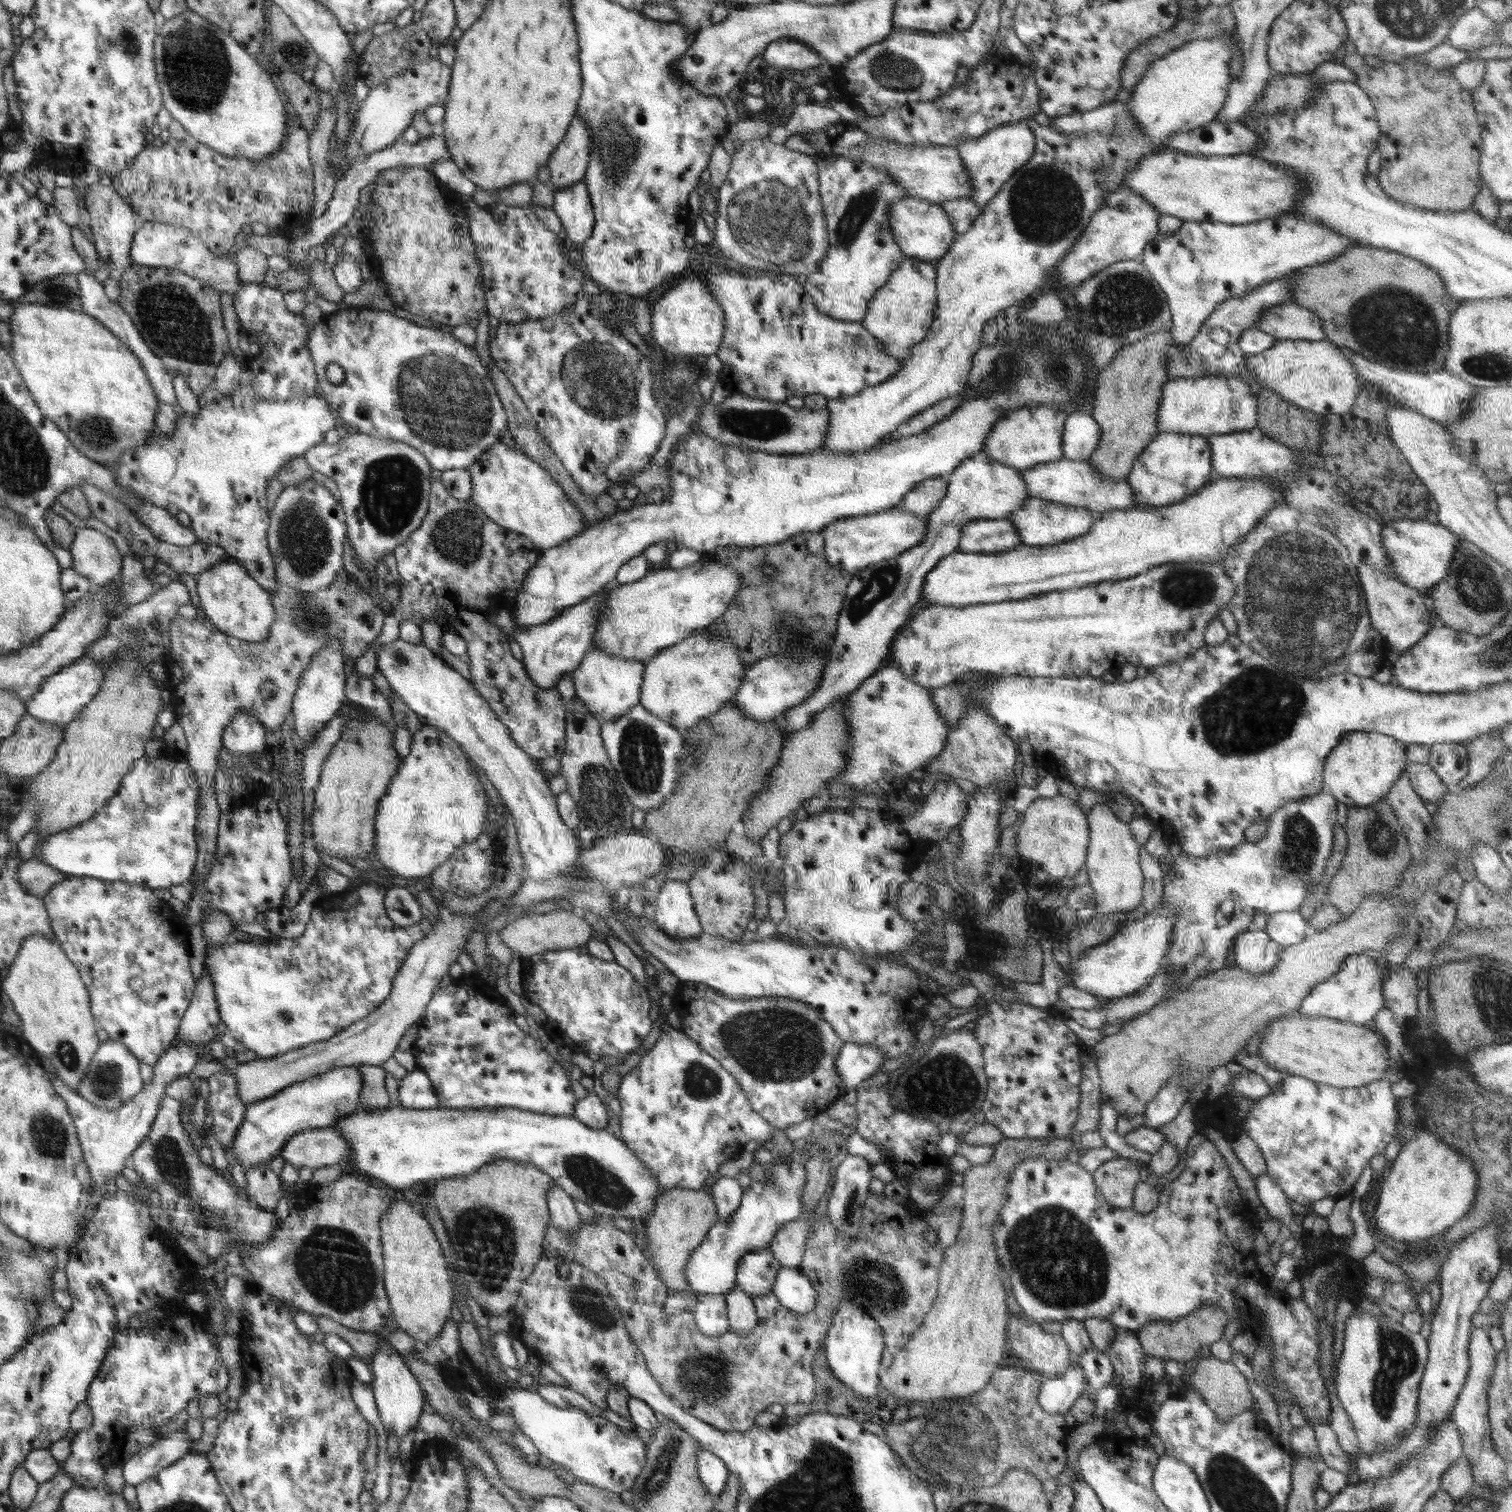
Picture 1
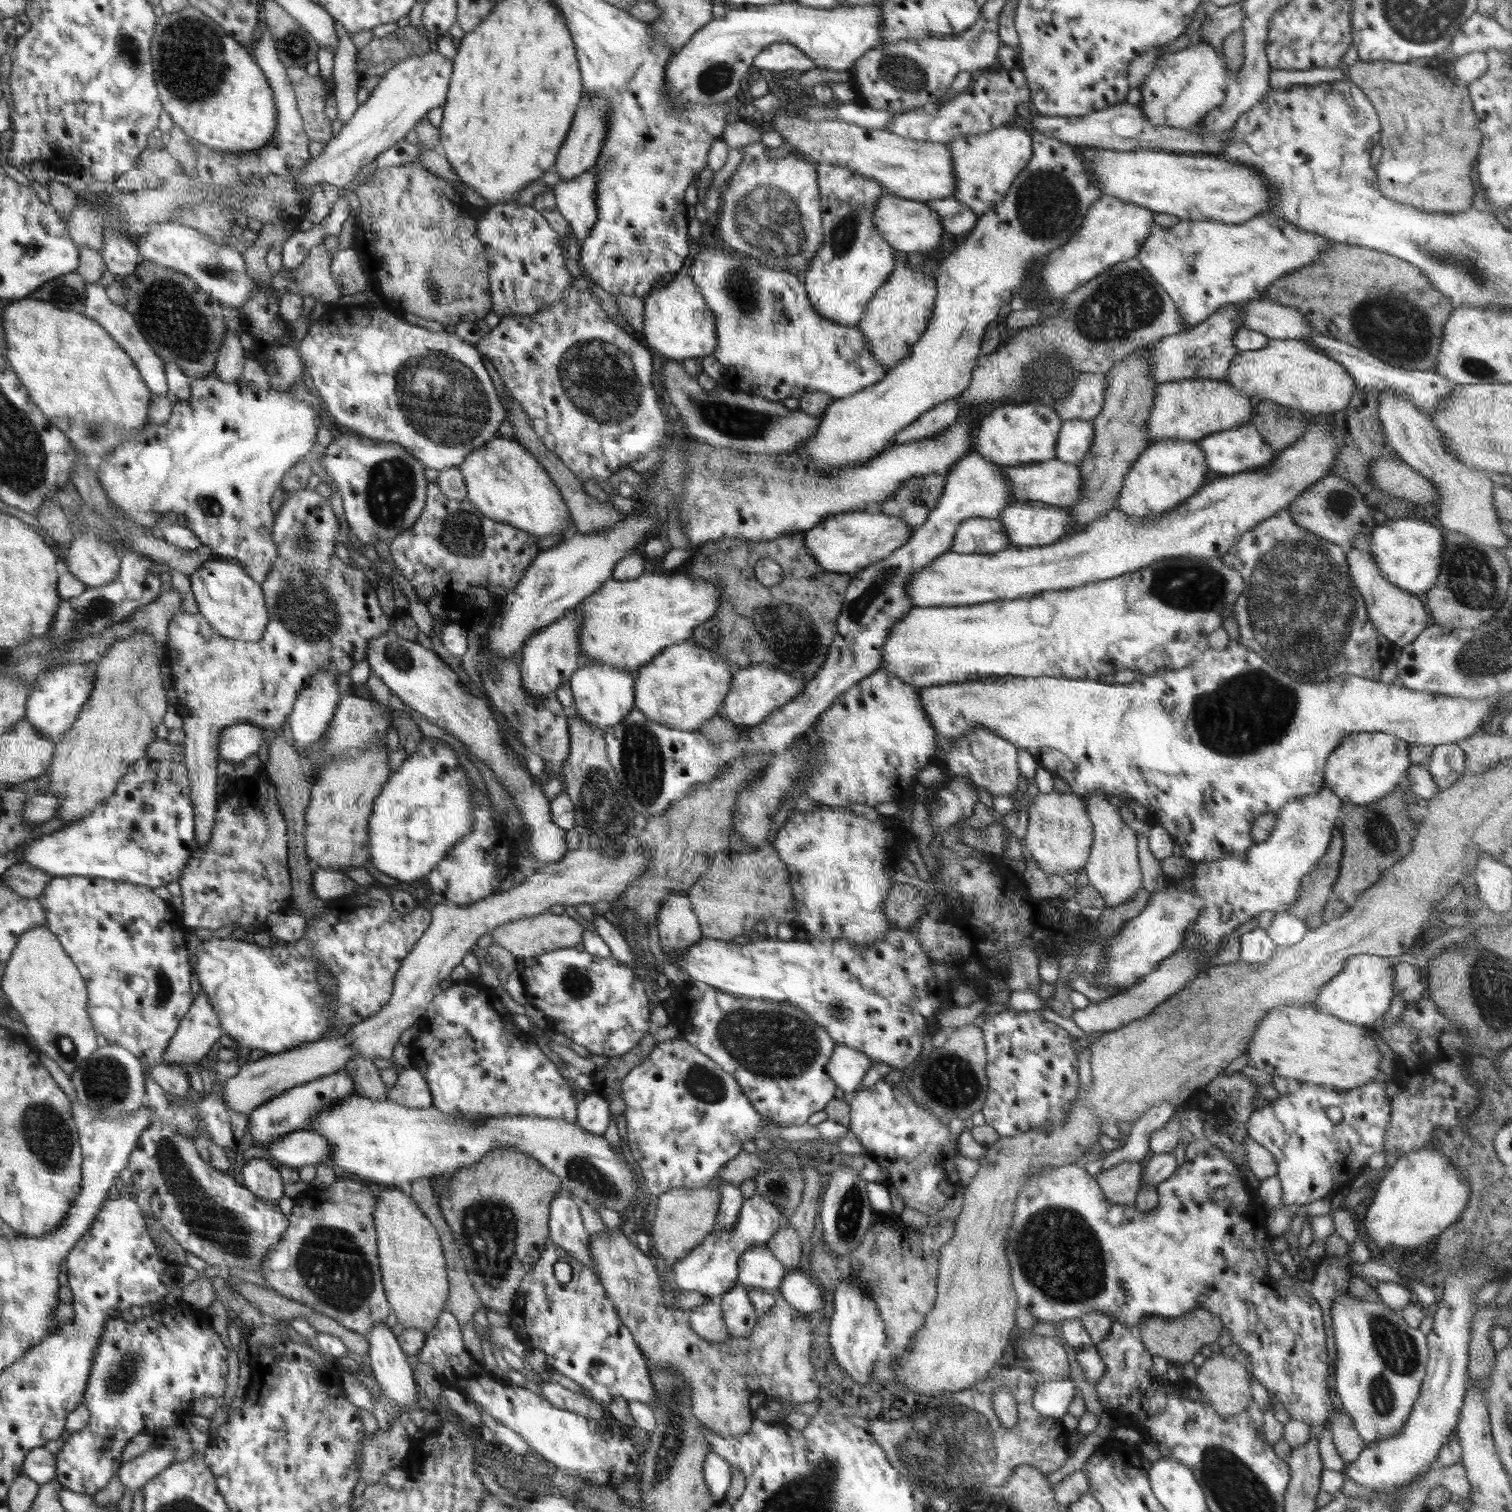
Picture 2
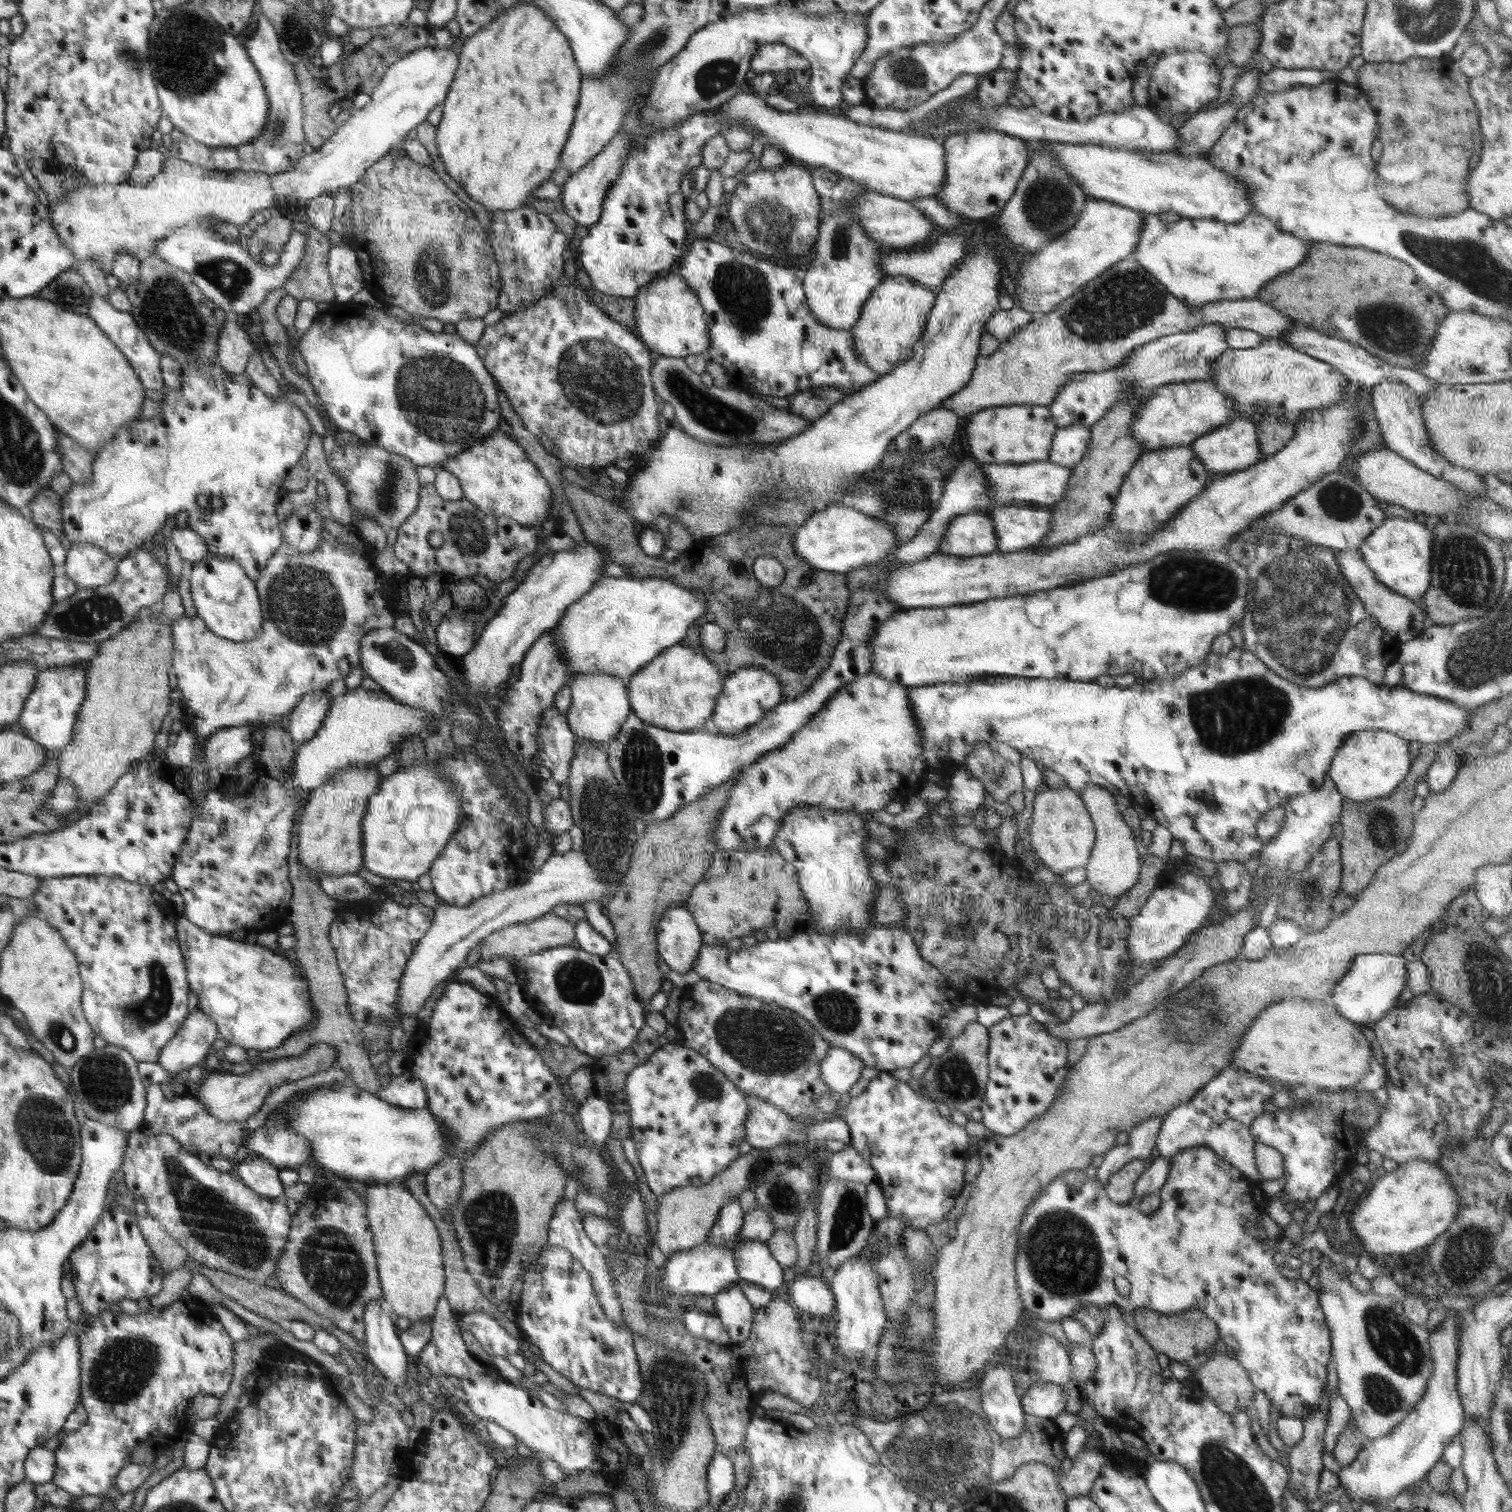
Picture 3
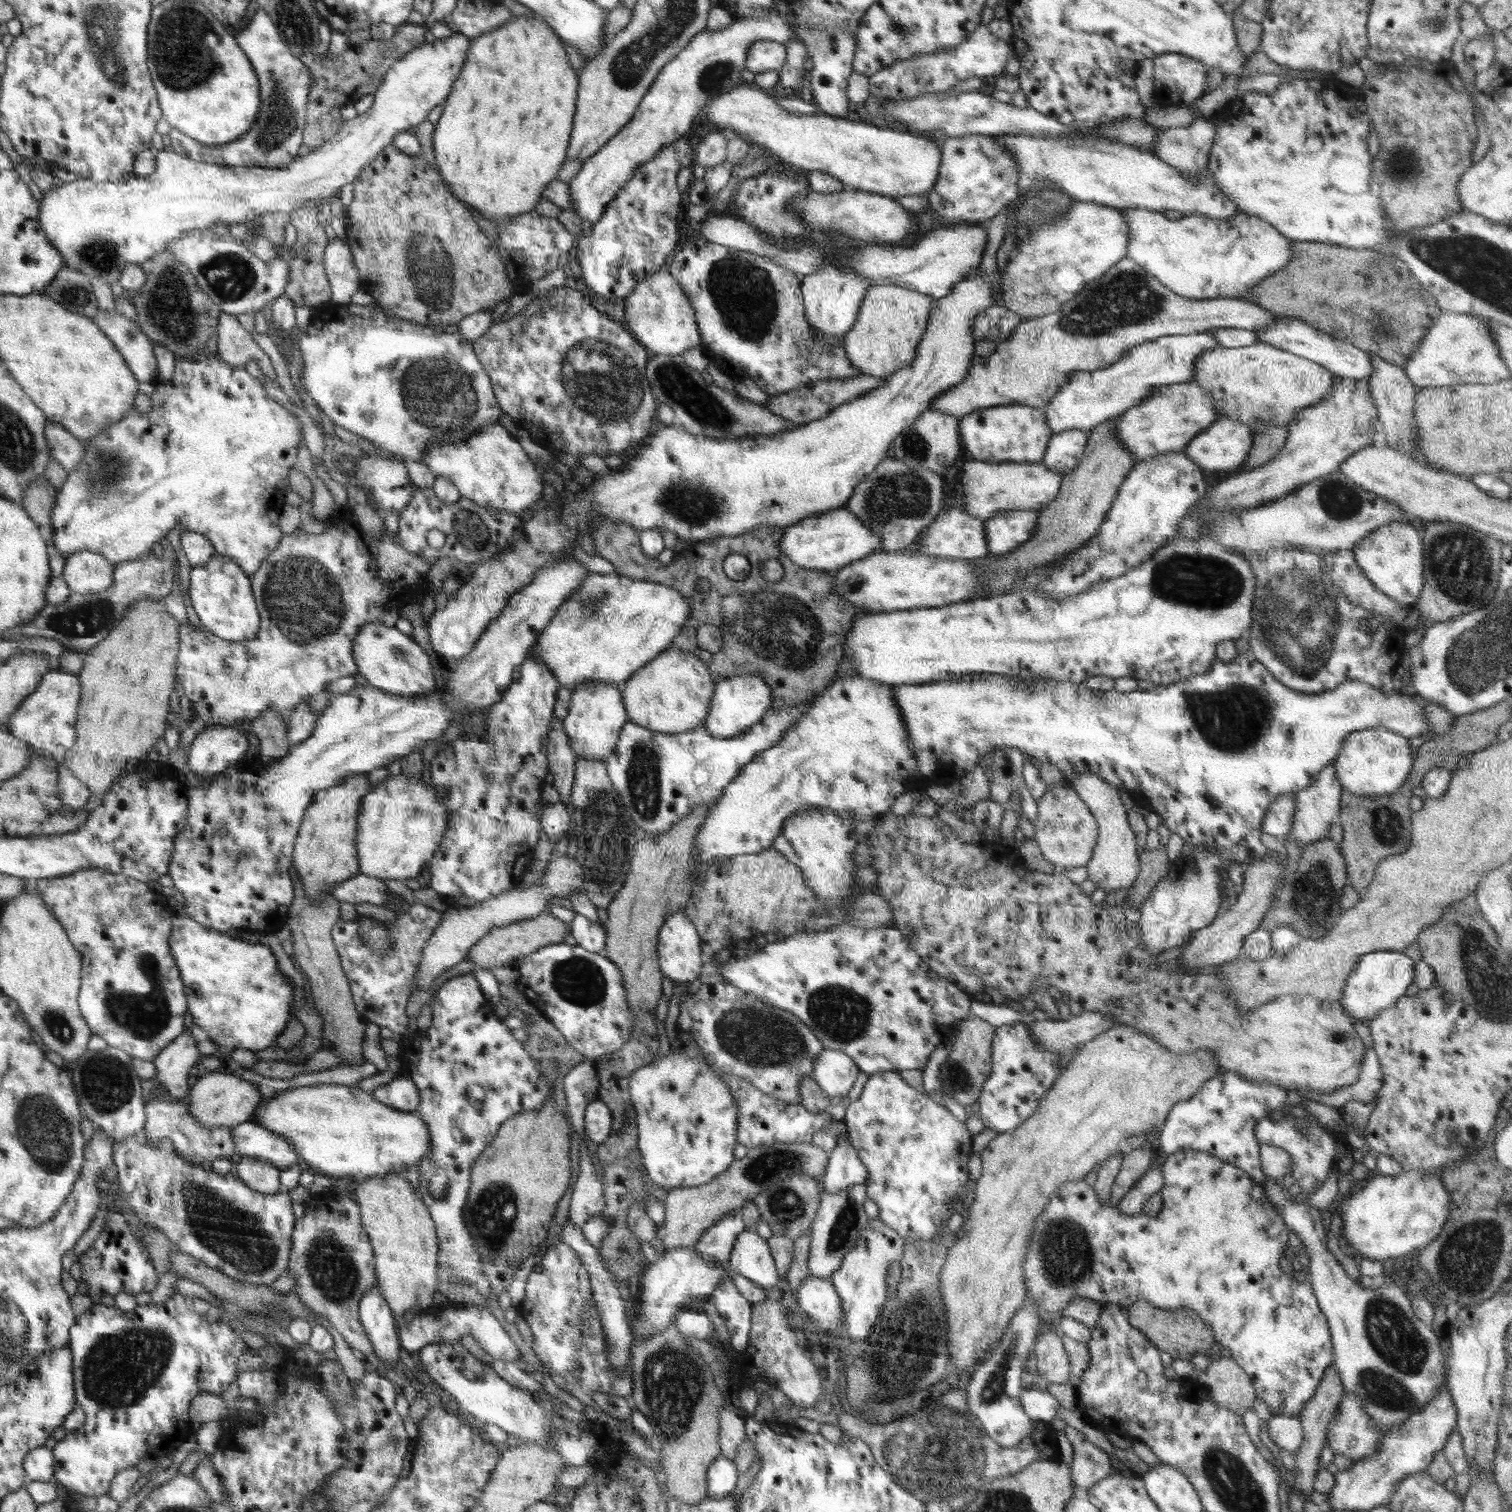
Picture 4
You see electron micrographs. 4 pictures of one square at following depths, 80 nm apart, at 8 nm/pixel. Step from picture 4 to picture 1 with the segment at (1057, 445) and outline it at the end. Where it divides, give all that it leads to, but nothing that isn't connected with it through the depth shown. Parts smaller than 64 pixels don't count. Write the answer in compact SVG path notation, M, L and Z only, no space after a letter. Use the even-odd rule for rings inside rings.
M1069 412L1062 435L1063 458L1084 461L1094 452L1101 437L1099 424L1091 414Z

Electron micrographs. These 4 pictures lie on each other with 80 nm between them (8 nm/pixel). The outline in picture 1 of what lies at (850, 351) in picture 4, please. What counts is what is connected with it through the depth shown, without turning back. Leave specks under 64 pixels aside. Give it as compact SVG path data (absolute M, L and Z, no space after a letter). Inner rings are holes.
M917 257L905 258L872 297L861 325L879 339L886 354L896 360L908 356L910 348L924 340L934 322L937 307L936 269Z

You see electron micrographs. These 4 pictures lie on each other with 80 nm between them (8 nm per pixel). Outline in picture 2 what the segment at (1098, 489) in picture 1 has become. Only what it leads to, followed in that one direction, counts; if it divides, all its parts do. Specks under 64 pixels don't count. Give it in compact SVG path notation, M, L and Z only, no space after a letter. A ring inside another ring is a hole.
M1054 458L1033 465L1005 467L1004 469L1011 495L1016 503L1036 500L1058 507L1068 507L1083 497L1083 482L1081 482L1080 469L1077 465Z

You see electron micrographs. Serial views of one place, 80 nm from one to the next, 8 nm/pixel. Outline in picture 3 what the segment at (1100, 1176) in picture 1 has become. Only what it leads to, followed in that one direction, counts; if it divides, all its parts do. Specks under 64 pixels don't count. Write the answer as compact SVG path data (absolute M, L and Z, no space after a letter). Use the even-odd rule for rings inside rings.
M1133 1158L1116 1174L1113 1174L1105 1186L1108 1198L1115 1203L1128 1203L1134 1192L1135 1182L1147 1169L1149 1160Z

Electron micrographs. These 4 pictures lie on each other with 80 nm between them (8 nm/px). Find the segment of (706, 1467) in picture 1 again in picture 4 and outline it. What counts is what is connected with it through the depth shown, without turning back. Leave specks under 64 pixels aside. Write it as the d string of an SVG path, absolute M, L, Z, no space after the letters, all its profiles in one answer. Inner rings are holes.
M717 1456L708 1470L708 1497L719 1499L736 1488L739 1472L733 1459Z

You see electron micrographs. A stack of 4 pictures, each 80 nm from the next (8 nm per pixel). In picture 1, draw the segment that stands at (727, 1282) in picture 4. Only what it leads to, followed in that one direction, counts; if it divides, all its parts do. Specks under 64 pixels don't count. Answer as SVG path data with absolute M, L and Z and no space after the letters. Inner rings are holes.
M735 1287L725 1294L729 1330L747 1335L759 1323L755 1304L747 1292Z

